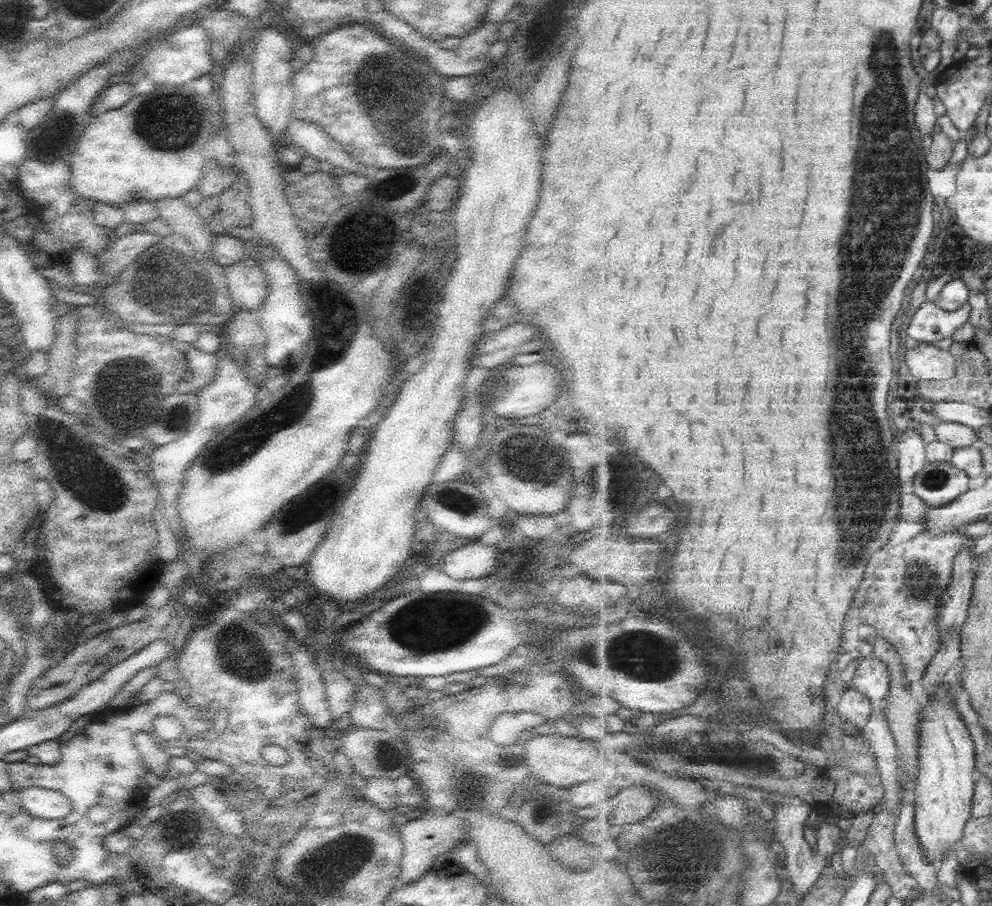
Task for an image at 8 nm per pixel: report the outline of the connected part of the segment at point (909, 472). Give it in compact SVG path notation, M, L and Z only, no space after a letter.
M918 429L908 430L898 442L899 467L902 470L902 482L912 482L929 463L927 445Z

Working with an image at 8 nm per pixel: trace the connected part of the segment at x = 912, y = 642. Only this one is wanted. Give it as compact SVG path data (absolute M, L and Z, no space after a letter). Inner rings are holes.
M924 530L912 540L890 548L890 554L887 554L887 558L882 562L881 567L877 568L876 580L868 589L866 602L859 610L863 624L873 626L880 637L886 638L886 640L896 646L905 666L905 679L907 684L909 684L909 689L924 704L928 704L930 698L926 688L924 688L923 681L927 676L928 667L934 657L940 652L942 645L939 624L941 621L943 596L953 583L956 558L964 550L970 550L970 548L976 548L976 540L959 530L942 534Z

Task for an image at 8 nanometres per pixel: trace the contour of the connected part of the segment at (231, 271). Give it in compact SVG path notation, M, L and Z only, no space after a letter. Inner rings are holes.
M246 256L244 260L225 268L227 292L236 311L259 310L268 298L270 283L262 266Z

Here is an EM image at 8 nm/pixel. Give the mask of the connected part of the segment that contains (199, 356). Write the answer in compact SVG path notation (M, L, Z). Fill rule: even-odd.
M195 345L185 352L189 371L189 390L198 393L201 388L207 387L218 372L219 355L207 353Z

